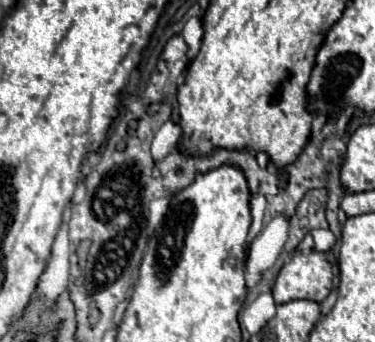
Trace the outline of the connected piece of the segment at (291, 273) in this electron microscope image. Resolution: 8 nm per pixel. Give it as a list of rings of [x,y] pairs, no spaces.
[[[293,253],[277,275],[273,297],[277,305],[293,299],[311,299],[321,303],[333,287],[331,281],[333,265],[329,263],[327,253]]]

